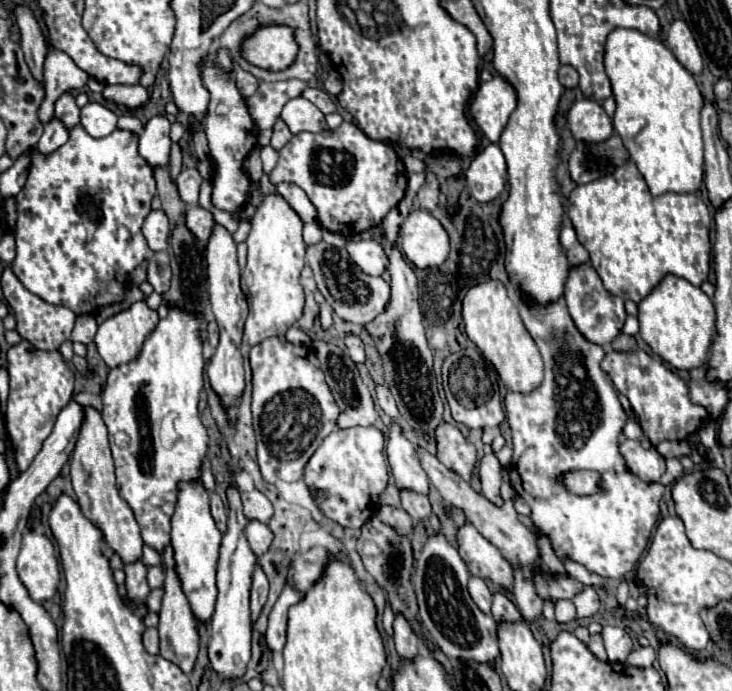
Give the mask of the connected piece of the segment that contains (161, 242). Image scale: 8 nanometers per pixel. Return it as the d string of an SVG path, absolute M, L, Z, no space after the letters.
M151 211L143 223L143 235L147 239L149 249L165 251L169 237L169 221L163 211Z

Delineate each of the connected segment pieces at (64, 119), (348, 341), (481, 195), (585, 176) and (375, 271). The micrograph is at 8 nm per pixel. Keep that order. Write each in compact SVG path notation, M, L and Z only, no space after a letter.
M65 93L55 103L55 117L71 131L75 125L79 125L79 107L75 105L75 97L71 93Z
M347 333L347 335L343 337L343 343L345 343L345 347L347 347L349 357L351 357L355 363L365 361L365 349L363 349L363 343L361 343L359 337L355 337L353 333Z
M491 143L473 157L465 171L465 181L479 203L491 203L505 191L507 165L499 145Z
M617 133L601 143L577 141L569 155L569 173L577 185L585 185L611 175L617 167L627 163L627 159L629 153Z
M361 239L351 242L351 247L346 247L351 259L365 271L367 275L381 275L389 263L383 247L379 241Z

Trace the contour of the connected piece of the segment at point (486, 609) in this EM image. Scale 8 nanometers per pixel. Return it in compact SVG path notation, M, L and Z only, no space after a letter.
M471 577L469 579L469 593L475 601L475 605L485 613L485 615L491 615L491 599L493 599L493 593L491 589L487 587L487 583L479 577Z

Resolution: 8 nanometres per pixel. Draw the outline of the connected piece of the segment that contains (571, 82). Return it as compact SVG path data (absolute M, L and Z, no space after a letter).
M561 65L559 67L559 81L561 81L563 87L575 89L577 81L579 81L579 75L577 75L577 71L571 65Z

